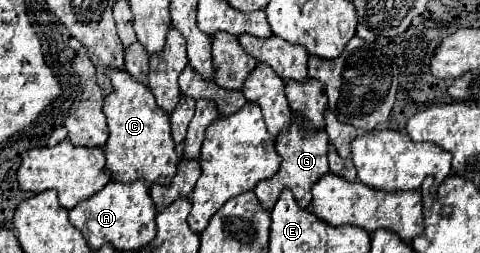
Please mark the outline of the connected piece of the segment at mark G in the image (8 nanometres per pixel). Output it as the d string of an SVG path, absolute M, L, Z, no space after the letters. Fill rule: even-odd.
M293 119L289 131L281 133L277 139L275 139L275 149L277 153L281 155L281 167L279 167L279 173L275 177L271 177L269 181L263 181L259 183L253 193L257 195L259 203L263 209L271 211L273 205L277 203L281 191L289 189L293 195L295 195L295 201L299 203L301 209L307 209L309 203L311 203L311 187L323 177L329 173L329 167L327 167L327 149L329 149L329 139L327 139L327 133L325 131L315 131L315 133L305 133L301 131L301 125L299 121Z

